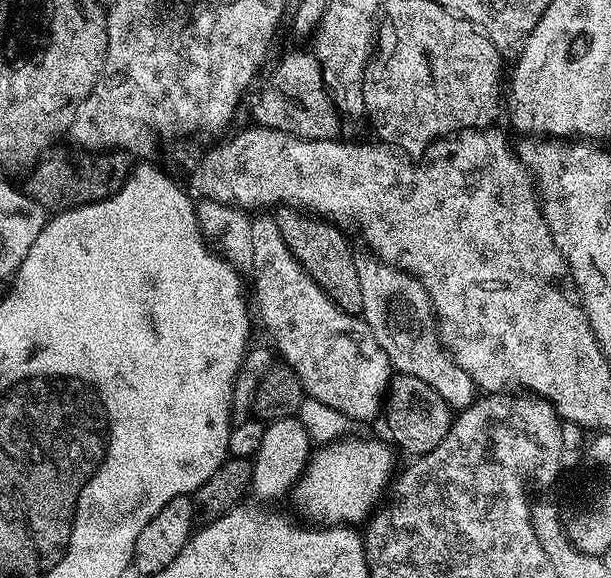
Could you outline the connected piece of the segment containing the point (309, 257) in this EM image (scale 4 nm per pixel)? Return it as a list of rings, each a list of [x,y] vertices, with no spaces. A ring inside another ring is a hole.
[[[284,205],[278,206],[276,208],[275,218],[276,218],[277,224],[279,225],[279,233],[283,233],[283,237],[285,238],[285,240],[287,241],[287,245],[291,249],[291,253],[293,254],[293,256],[296,259],[299,260],[299,262],[301,262],[301,264],[303,264],[305,266],[306,271],[308,271],[309,274],[313,276],[313,279],[316,281],[316,283],[318,285],[320,285],[320,287],[323,288],[323,290],[328,291],[329,296],[332,299],[334,299],[340,307],[343,307],[343,308],[345,308],[345,310],[352,311],[354,313],[360,312],[361,306],[363,305],[363,292],[361,292],[361,290],[359,290],[359,281],[357,280],[357,273],[356,273],[354,264],[351,262],[351,255],[350,255],[350,259],[349,259],[349,247],[347,244],[345,244],[344,233],[341,232],[344,230],[342,230],[342,228],[340,226],[334,225],[328,219],[320,218],[308,211],[302,211],[298,208],[287,207]]]

